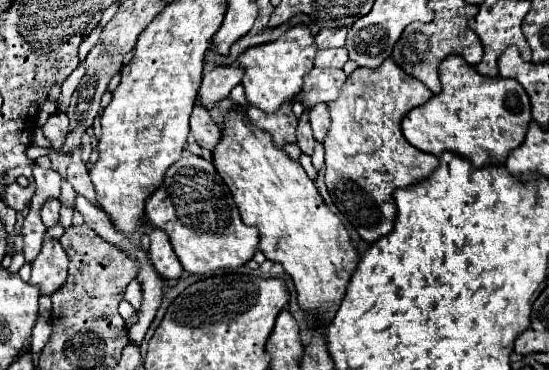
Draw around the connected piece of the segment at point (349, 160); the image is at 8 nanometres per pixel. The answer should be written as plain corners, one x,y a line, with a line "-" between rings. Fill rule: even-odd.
386,59
378,69
356,69
346,79
338,99
328,103
330,131
324,139
326,187
334,205
364,241
378,241
392,231
396,219
392,193
426,179
438,167
438,157
412,147
400,131
402,117
430,97
432,91
424,83
406,75
392,59

